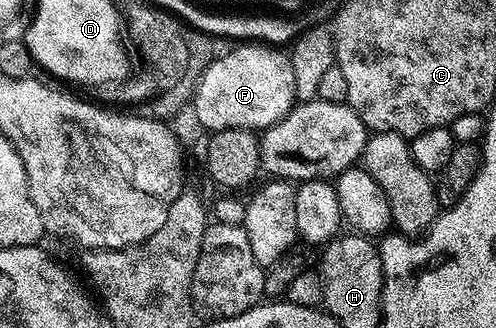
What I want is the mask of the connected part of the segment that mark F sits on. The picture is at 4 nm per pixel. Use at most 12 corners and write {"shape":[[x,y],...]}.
{"shape":[[284,50],[214,58],[191,112],[209,133],[260,132],[297,99]]}

